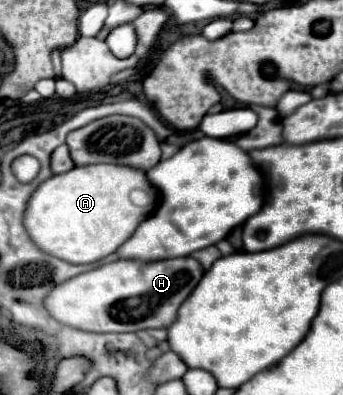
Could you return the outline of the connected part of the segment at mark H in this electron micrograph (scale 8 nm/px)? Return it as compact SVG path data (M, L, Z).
M192 257L162 261L120 259L58 285L58 289L46 297L46 309L50 309L56 321L94 333L130 333L170 327L178 317L182 301L192 293L202 275L202 265Z

